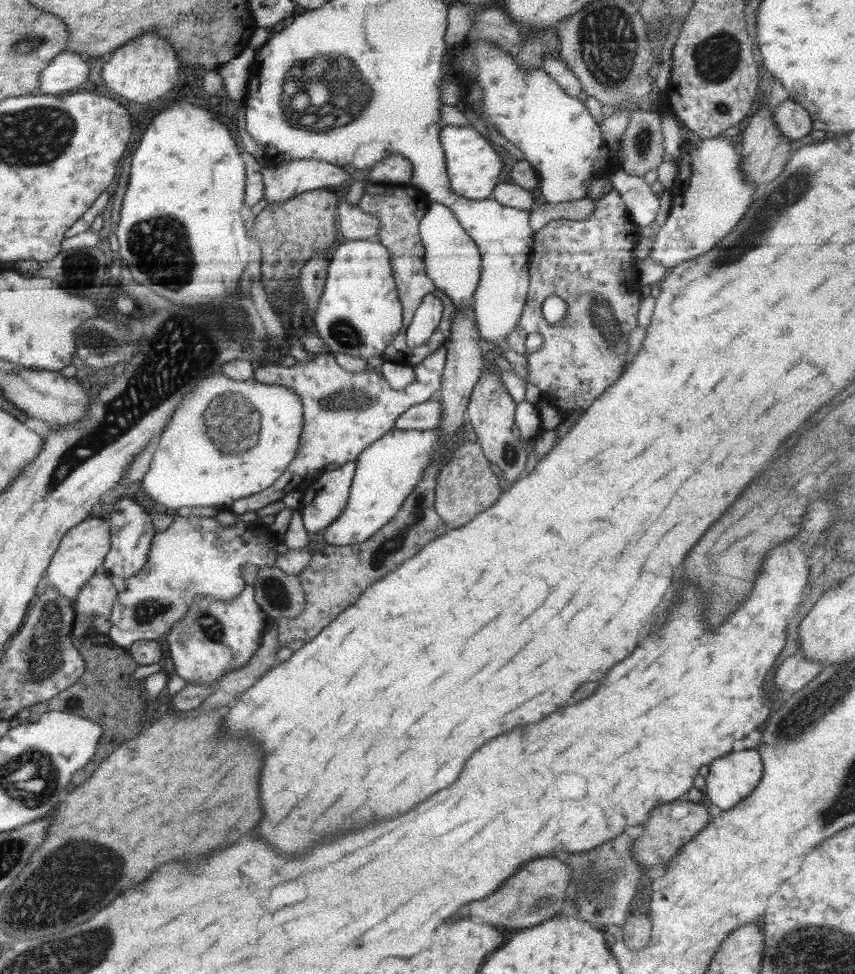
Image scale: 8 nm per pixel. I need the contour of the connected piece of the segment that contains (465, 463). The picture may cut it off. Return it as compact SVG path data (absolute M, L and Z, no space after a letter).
M466 441L451 452L439 470L435 488L434 508L450 529L468 524L474 516L486 511L501 495L500 479L490 468L478 442Z

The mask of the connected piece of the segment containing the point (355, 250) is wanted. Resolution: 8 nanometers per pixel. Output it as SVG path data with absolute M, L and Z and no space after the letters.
M377 239L342 243L333 253L328 280L311 320L313 331L324 340L327 352L347 352L364 360L382 356L402 327L402 304L392 277L387 248Z

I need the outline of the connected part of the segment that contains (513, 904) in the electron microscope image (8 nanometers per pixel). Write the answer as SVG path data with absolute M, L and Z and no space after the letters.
M555 856L538 857L526 861L524 865L510 876L496 891L482 900L470 902L470 914L476 918L474 922L504 925L515 929L530 928L536 923L558 915L563 902L567 899L567 888L570 888L571 870L565 861Z

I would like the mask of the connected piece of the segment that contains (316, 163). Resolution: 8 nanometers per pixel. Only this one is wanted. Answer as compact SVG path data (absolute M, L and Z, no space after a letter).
M298 159L261 168L264 198L282 203L298 193L347 184L353 178L342 167L324 160Z

